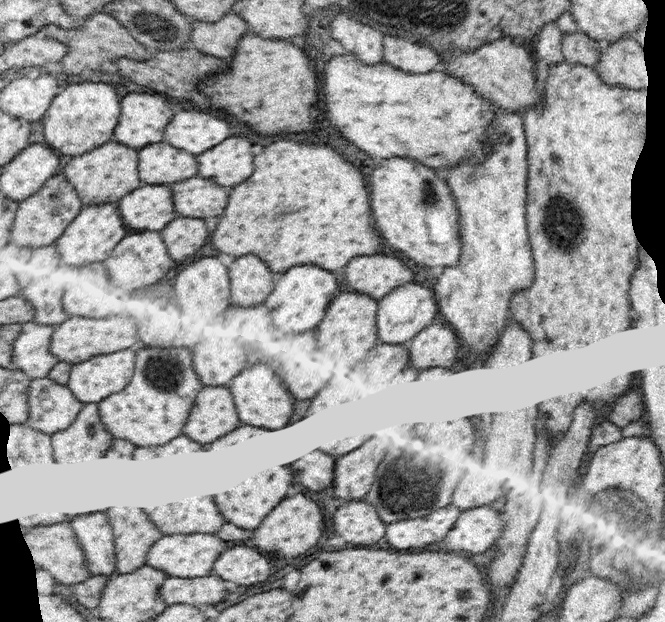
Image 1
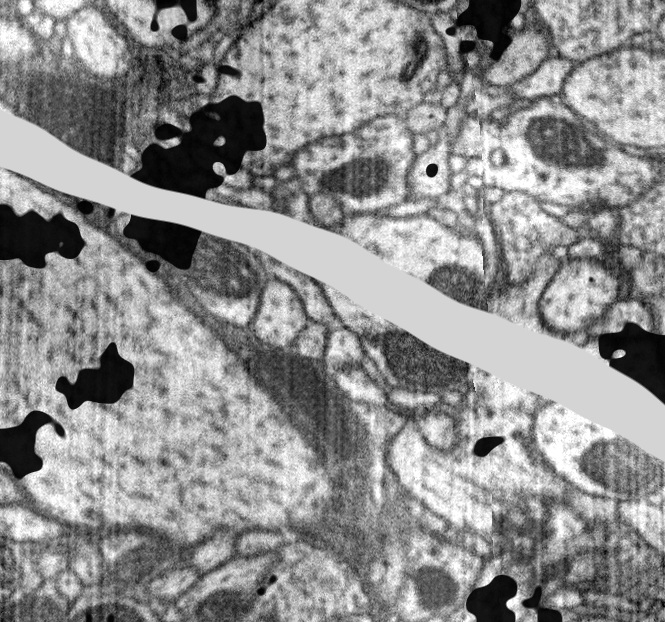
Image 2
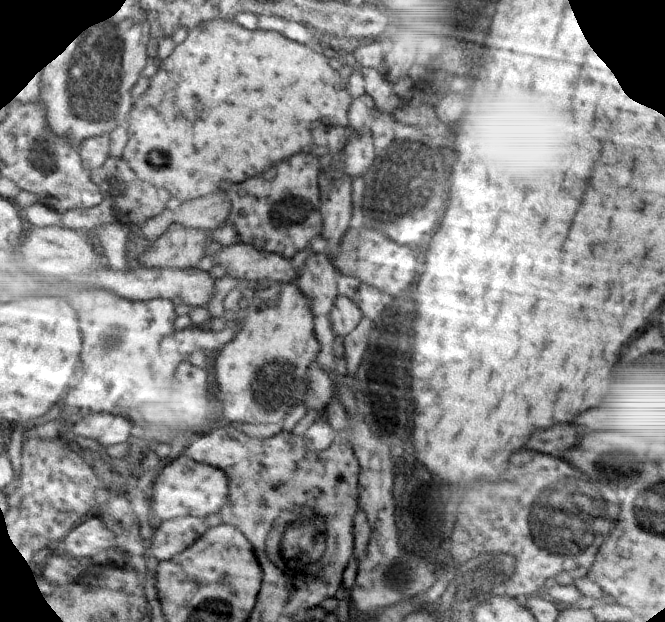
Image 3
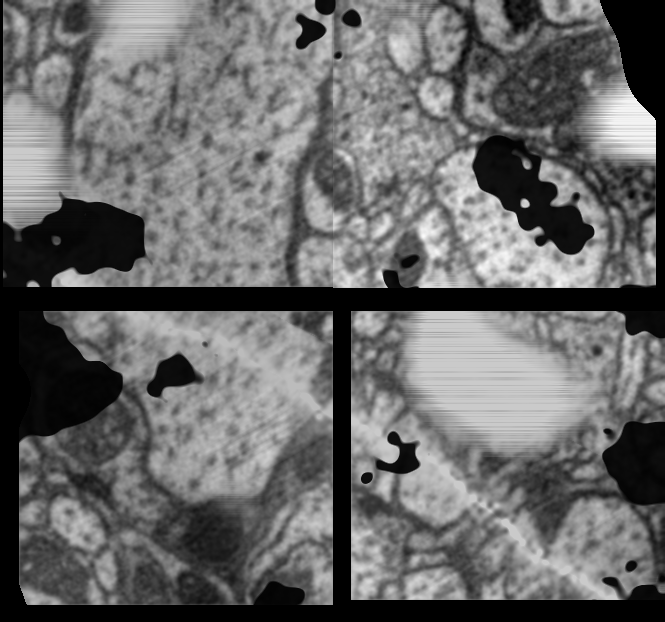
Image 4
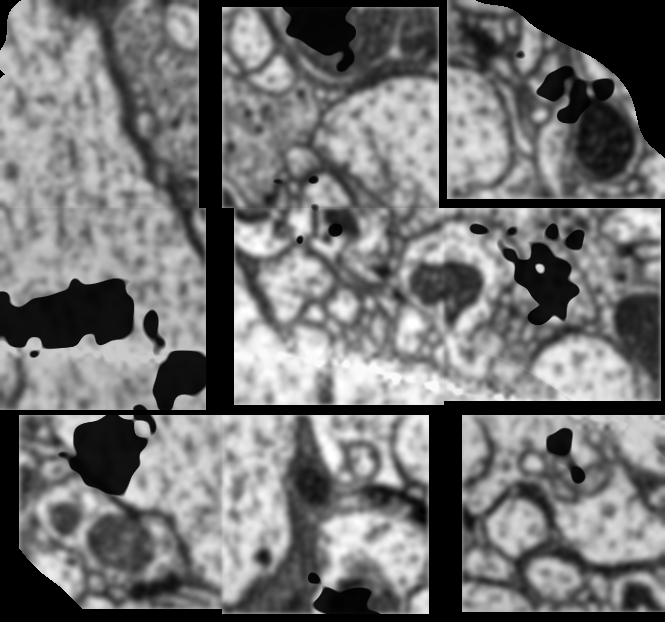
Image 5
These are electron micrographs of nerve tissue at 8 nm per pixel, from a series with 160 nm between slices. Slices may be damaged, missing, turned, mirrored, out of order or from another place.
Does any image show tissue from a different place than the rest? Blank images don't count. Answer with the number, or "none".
1

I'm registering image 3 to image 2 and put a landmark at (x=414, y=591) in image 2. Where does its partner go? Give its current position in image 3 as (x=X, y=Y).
(x=419, y=560)

